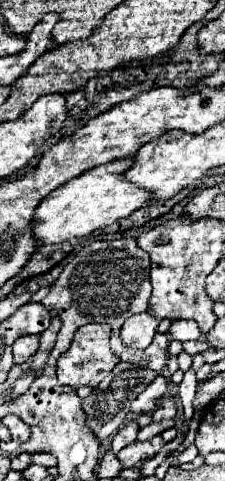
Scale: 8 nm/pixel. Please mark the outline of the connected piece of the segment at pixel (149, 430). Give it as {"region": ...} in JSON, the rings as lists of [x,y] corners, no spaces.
{"region":[[[169,419],[169,421],[161,421],[161,423],[149,423],[149,425],[145,425],[141,431],[139,431],[139,435],[137,435],[137,439],[149,439],[149,437],[153,437],[153,435],[157,435],[157,433],[161,433],[161,431],[165,431],[165,429],[169,429],[169,427],[175,427],[175,419]]]}

